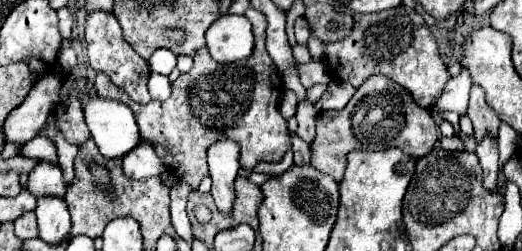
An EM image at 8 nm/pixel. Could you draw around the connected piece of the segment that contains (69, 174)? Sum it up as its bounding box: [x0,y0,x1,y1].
[54,124,78,186]

